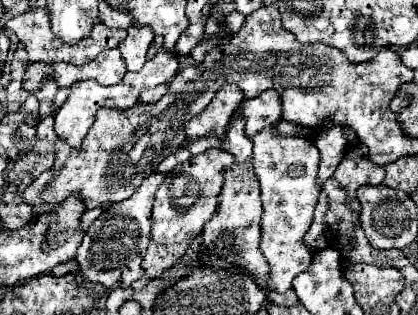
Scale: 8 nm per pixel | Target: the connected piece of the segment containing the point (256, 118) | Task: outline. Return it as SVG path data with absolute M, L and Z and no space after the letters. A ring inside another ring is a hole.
M265 91L259 97L245 99L237 113L245 119L245 135L253 137L263 127L271 127L281 119L281 99L277 91Z

